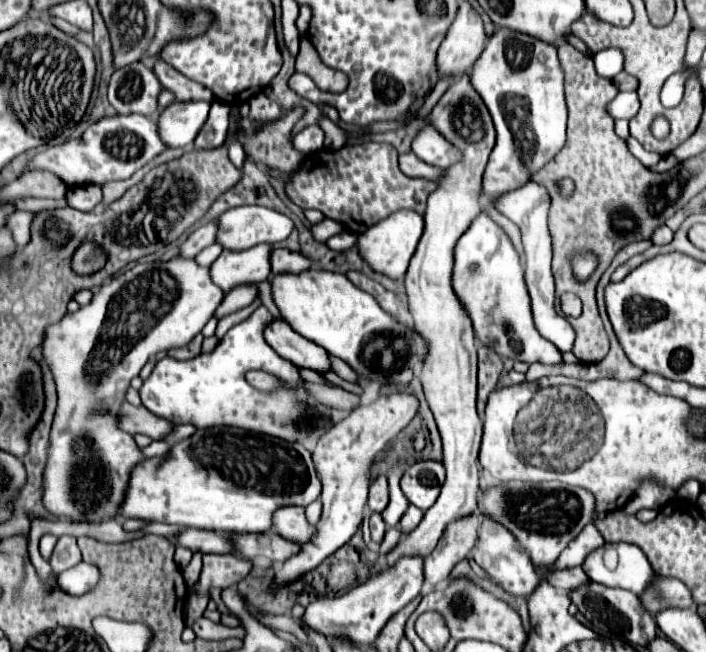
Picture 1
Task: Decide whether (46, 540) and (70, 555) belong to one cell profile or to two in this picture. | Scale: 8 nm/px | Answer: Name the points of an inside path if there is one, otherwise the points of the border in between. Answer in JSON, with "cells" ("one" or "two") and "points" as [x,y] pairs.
{"cells":"two","points":[[49,561],[51,555],[53,554],[53,551],[55,550],[58,538]]}

